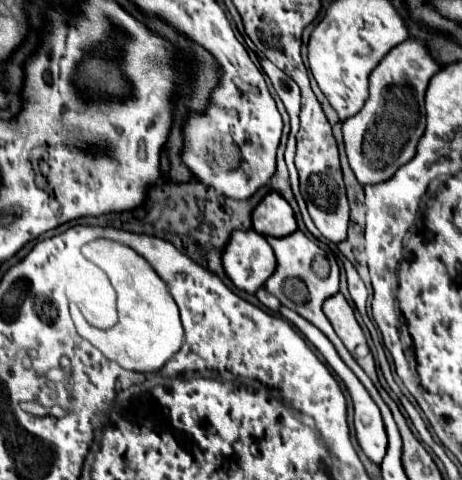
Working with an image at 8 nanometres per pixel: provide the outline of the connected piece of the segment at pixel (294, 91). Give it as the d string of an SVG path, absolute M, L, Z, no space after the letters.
M263 57L259 63L261 63L263 71L267 73L267 77L271 79L273 89L281 97L281 101L283 101L289 117L291 117L291 133L289 133L289 143L287 145L293 147L293 139L295 139L297 129L299 129L299 103L301 103L299 87L295 85L295 81L289 75L285 75L281 69L277 69L275 65L271 65L267 57Z

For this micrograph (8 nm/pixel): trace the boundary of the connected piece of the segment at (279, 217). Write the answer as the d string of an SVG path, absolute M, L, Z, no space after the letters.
M267 193L253 211L253 229L261 235L287 237L297 229L291 205L279 193Z

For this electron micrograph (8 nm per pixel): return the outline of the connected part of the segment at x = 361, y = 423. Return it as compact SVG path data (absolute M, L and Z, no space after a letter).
M279 307L279 313L287 319L287 321L291 321L319 351L321 351L321 355L325 357L325 361L331 365L331 369L343 379L343 383L347 385L347 389L349 389L349 395L351 395L351 399L353 399L353 407L355 407L355 435L357 435L357 441L359 441L359 445L361 445L361 449L365 451L365 455L371 459L371 461L375 461L375 463L381 463L383 461L383 457L385 457L385 451L387 451L387 431L385 431L385 425L383 425L383 419L381 419L381 411L379 411L379 407L375 405L375 401L371 399L371 395L367 393L367 389L363 387L363 383L357 379L357 375L341 361L341 357L337 355L337 351L335 351L335 347L333 347L333 343L313 325L313 323L309 323L307 319L303 319L301 315L297 315L295 311L291 311L289 307Z

